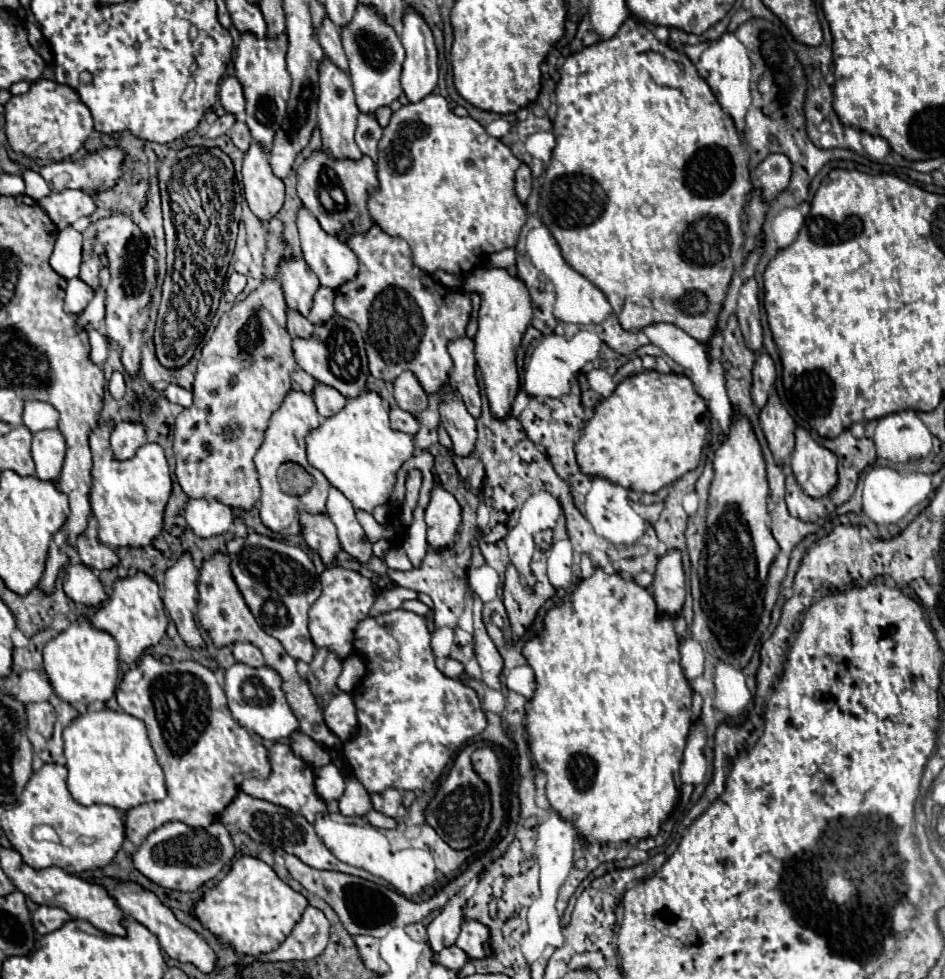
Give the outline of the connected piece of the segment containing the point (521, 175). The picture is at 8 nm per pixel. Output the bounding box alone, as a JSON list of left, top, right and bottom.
[516,164,532,204]

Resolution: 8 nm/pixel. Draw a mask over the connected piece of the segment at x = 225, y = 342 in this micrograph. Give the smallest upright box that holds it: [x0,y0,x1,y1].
[174,278,298,510]

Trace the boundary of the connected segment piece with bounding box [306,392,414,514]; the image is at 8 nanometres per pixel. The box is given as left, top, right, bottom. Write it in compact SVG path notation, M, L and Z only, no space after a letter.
M366 392L360 394L358 398L350 398L344 410L334 414L334 418L326 418L318 430L312 430L306 438L308 444L308 462L320 470L326 480L338 488L356 510L364 512L374 512L376 506L382 506L390 500L394 486L396 486L396 474L400 466L412 456L414 452L414 442L410 434L404 432L394 432L388 422L388 412L382 406L382 398L376 392Z

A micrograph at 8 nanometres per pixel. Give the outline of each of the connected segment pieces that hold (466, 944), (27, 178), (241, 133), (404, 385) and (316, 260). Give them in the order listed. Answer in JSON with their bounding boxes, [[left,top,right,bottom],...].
[[456,920,494,960],[22,170,52,200],[228,122,252,152],[394,372,428,414],[298,208,358,288]]

